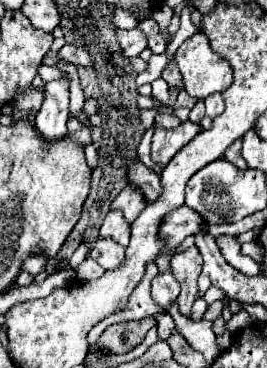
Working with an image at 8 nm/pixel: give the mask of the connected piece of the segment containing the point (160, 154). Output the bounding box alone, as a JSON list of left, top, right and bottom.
[151,122,199,168]

